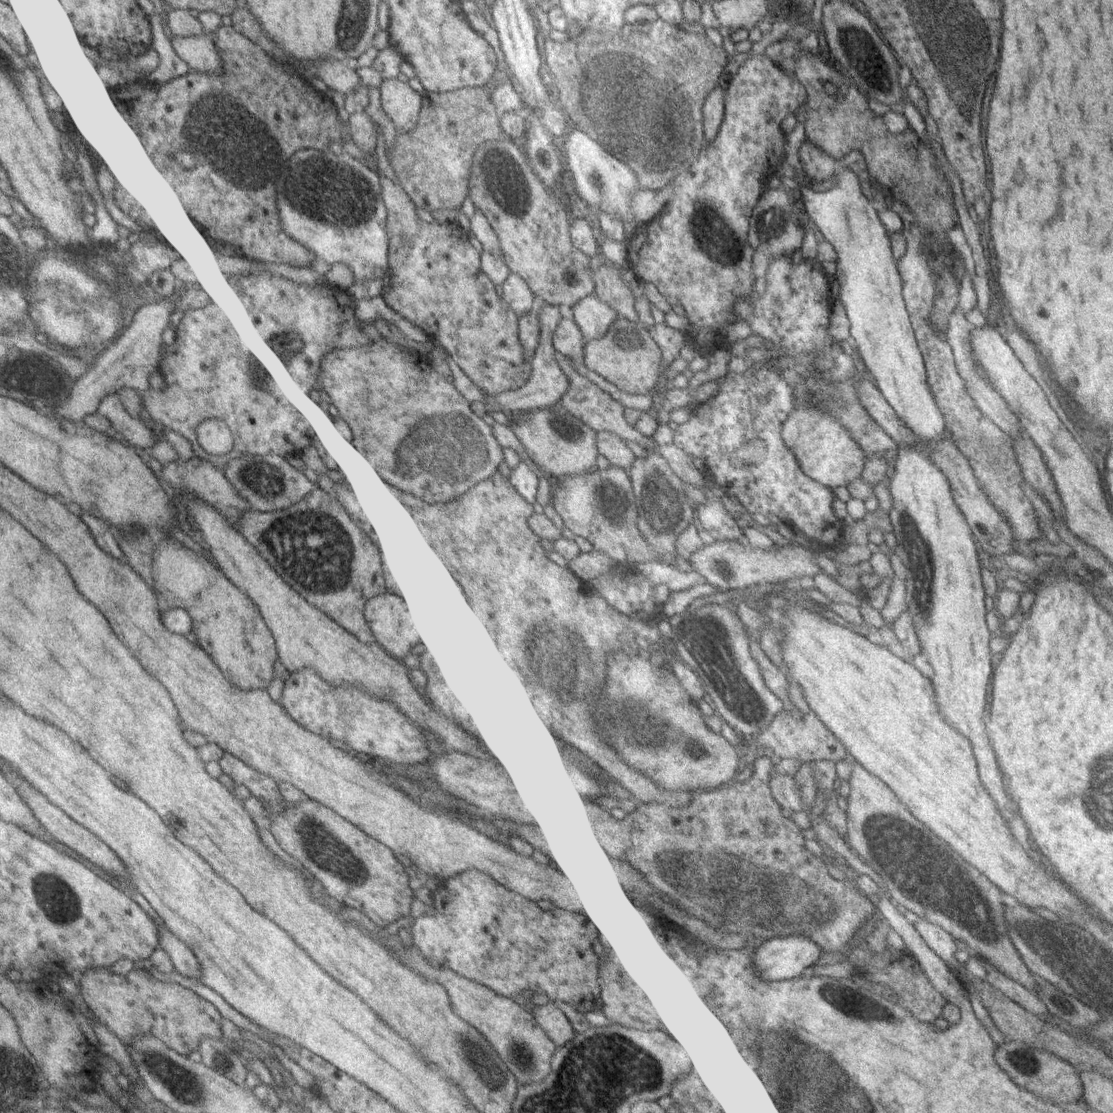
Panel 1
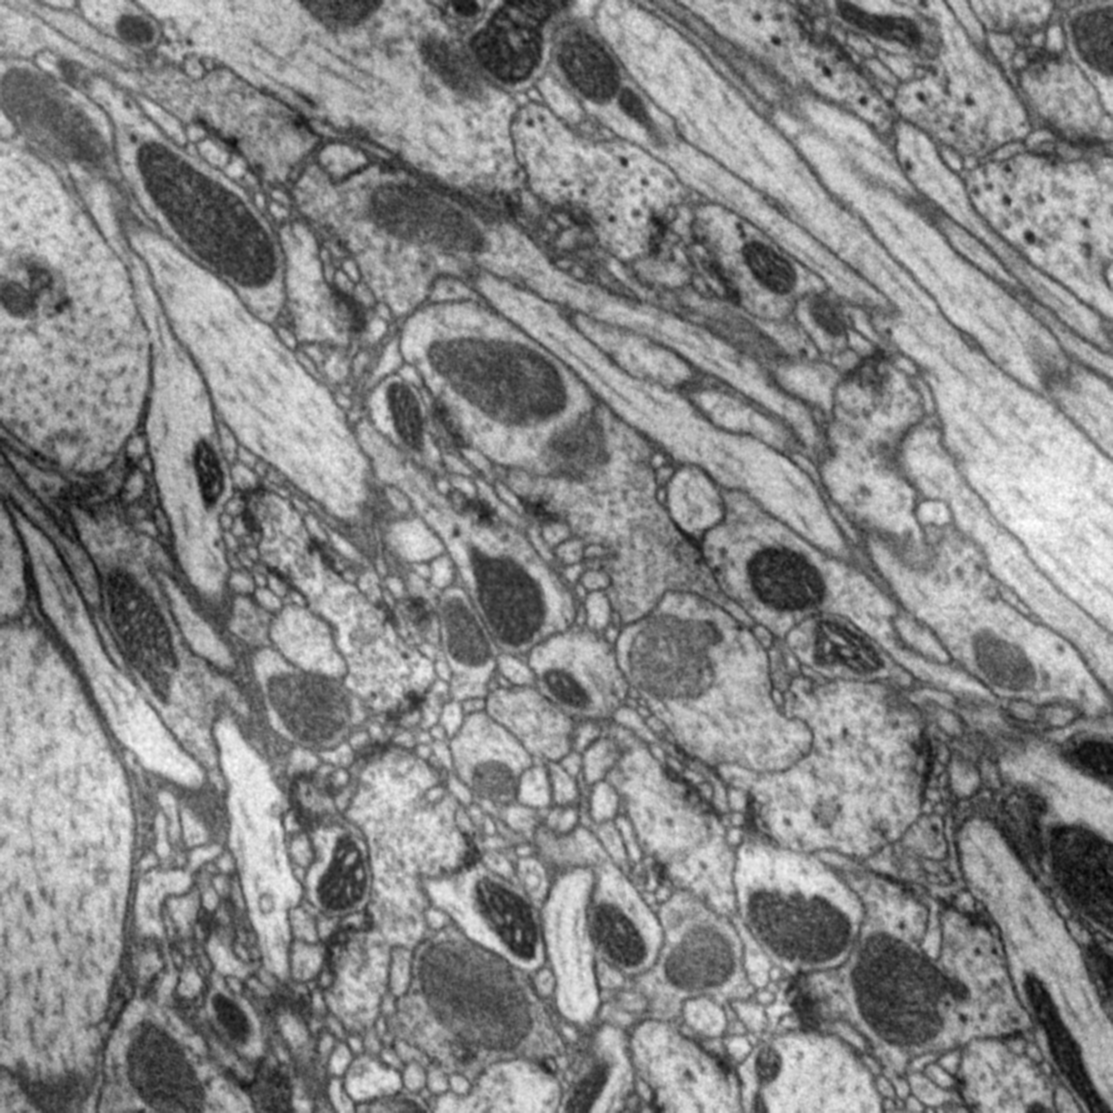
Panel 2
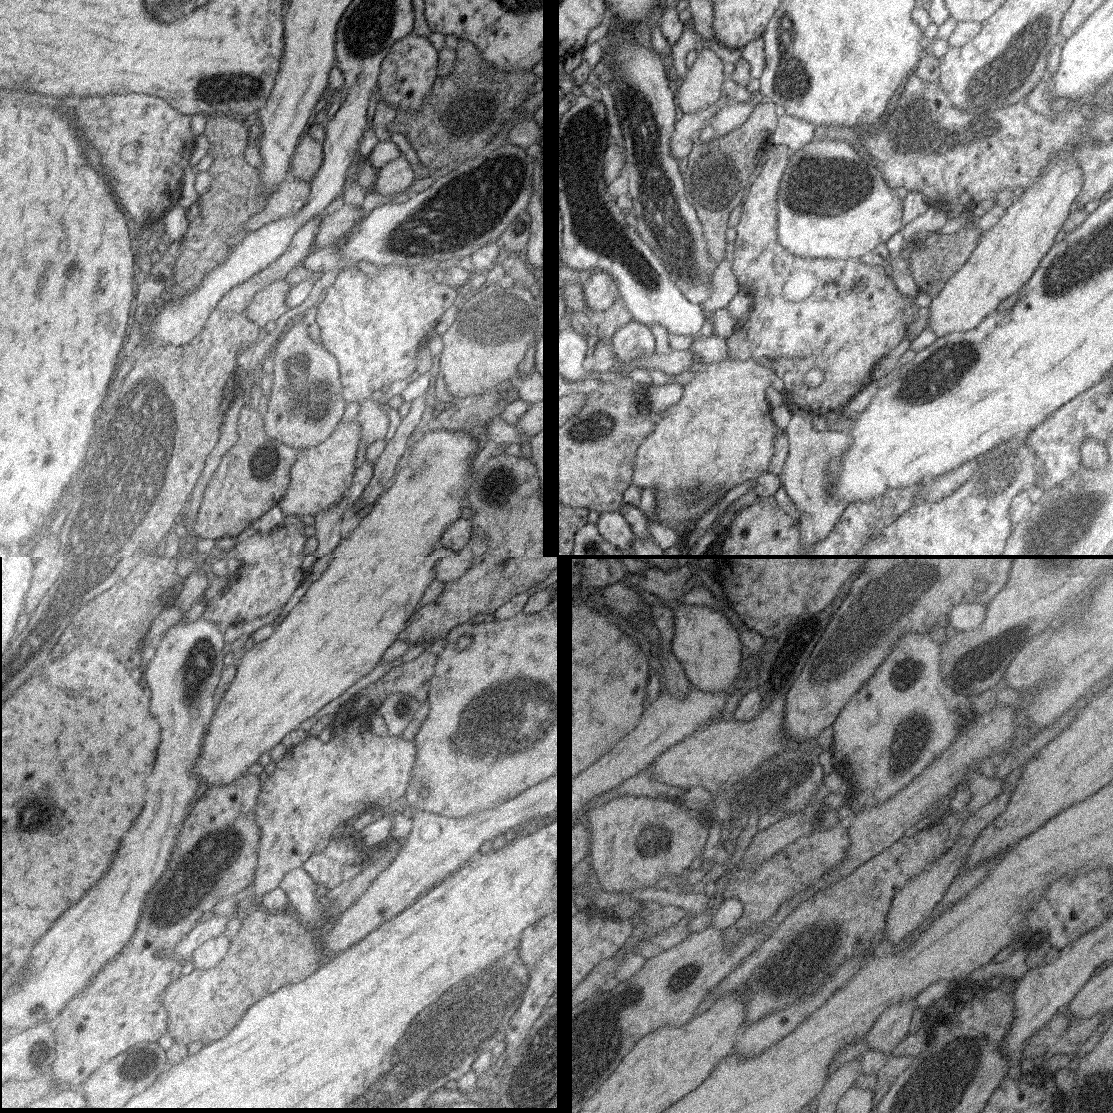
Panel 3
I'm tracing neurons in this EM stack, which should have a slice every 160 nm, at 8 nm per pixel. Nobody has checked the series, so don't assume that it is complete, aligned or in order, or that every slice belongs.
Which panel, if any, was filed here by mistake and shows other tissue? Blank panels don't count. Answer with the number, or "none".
none

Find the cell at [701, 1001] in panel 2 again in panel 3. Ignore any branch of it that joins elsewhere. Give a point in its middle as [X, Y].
[703, 86]

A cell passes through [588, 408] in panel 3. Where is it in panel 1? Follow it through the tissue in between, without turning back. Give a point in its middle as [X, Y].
[560, 444]

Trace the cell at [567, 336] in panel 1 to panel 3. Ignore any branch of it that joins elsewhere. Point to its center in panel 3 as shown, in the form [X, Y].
[600, 292]

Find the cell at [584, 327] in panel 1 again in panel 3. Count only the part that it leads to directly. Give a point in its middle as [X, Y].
[568, 351]

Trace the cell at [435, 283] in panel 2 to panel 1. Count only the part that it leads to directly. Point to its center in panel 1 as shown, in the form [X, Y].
[533, 636]

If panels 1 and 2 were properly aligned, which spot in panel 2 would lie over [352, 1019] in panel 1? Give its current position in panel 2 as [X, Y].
[765, 106]

